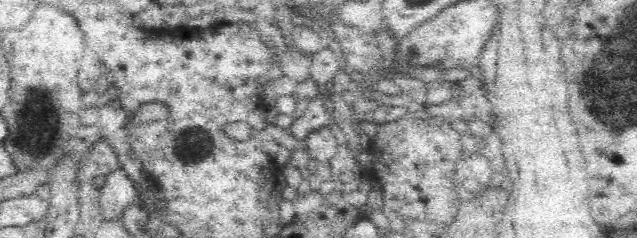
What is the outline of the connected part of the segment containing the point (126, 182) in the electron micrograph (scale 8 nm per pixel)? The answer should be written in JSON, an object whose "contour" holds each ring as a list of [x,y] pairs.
{"contour":[[[117,169],[99,187],[100,205],[105,220],[119,220],[121,213],[137,201],[138,191],[125,171]]]}

